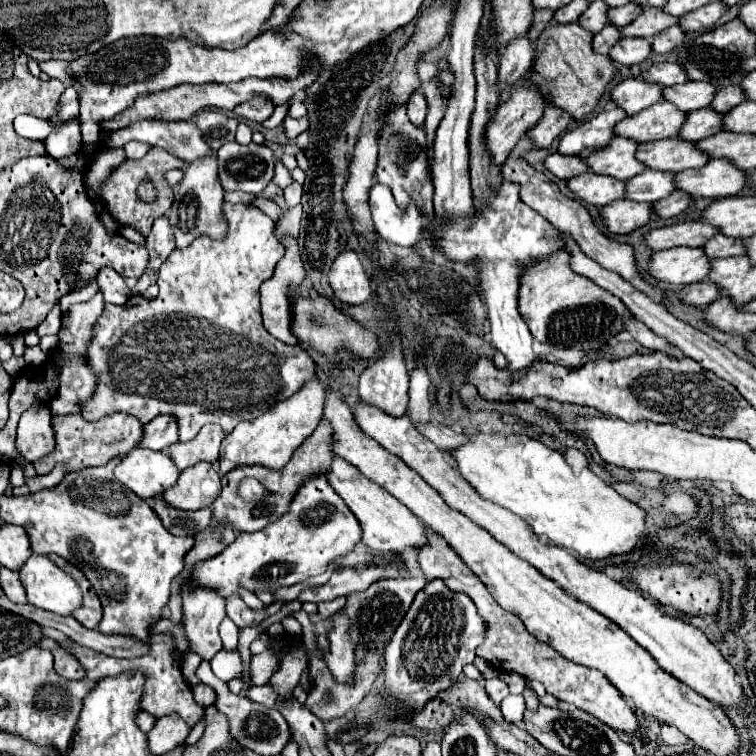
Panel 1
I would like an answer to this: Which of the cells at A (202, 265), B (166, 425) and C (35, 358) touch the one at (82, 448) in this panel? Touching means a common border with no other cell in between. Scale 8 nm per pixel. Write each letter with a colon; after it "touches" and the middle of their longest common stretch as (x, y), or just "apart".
A: touches (112, 413)
B: touches (141, 435)
C: apart

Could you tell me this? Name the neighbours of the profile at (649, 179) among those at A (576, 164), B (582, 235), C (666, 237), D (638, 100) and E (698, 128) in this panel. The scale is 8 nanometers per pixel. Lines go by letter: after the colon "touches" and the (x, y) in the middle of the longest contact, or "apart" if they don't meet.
A: apart
B: apart
C: apart
D: apart
E: apart

